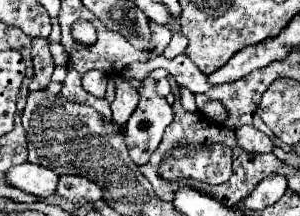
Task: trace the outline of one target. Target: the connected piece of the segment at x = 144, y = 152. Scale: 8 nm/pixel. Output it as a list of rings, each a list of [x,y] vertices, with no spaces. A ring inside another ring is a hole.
[[[150,75],[140,81],[140,103],[126,125],[126,147],[134,163],[148,163],[150,155],[162,141],[164,129],[174,121],[174,109],[166,97],[156,93],[156,79]]]

